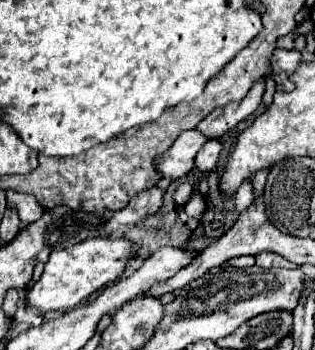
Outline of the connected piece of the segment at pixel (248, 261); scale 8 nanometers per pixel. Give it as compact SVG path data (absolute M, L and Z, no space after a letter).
M252 255L241 256L237 258L230 259L225 262L223 267L226 268L228 266L239 267L241 269L246 269L247 267L251 267L255 265L255 257Z

